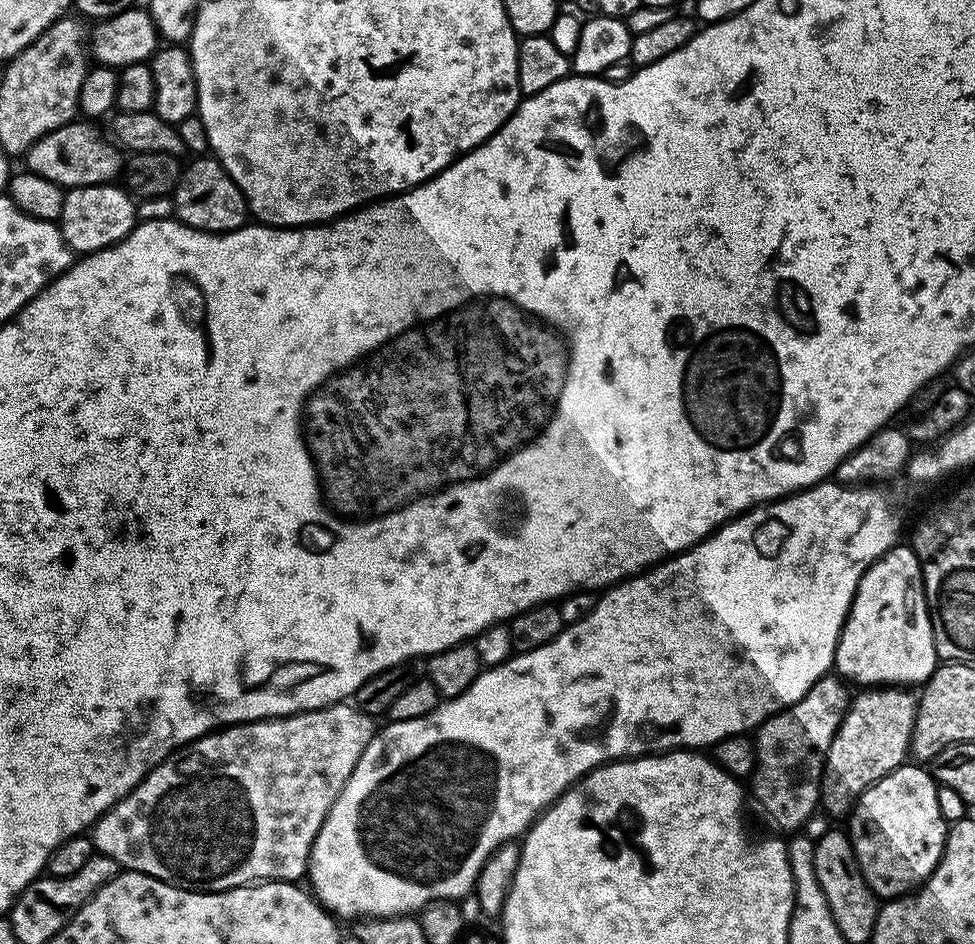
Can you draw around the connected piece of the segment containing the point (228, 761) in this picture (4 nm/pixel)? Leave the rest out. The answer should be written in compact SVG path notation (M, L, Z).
M348 702L329 704L326 708L316 708L312 712L295 712L293 716L273 716L271 720L250 720L247 724L234 724L209 732L191 740L182 748L176 749L172 755L157 764L144 781L133 792L126 793L110 810L103 812L90 829L93 849L106 858L114 858L121 869L129 872L145 872L178 888L191 888L194 892L225 892L227 888L242 888L245 884L267 882L270 880L299 881L307 873L310 850L314 846L314 838L318 838L318 830L322 830L322 822L330 814L338 794L346 786L354 766L358 766L358 758L362 758L362 750L372 741L378 731L378 724L373 717L361 712L359 708Z

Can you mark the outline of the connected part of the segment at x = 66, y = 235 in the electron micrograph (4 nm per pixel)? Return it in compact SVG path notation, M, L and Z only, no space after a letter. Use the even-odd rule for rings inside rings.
M112 182L87 184L81 188L69 188L65 191L58 227L62 238L73 253L87 254L108 248L111 244L117 244L119 240L125 240L136 227L137 205L123 187L115 188L116 186Z

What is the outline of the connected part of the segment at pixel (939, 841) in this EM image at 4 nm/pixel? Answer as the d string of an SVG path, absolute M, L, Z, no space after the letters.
M905 762L872 784L850 813L850 835L862 874L880 898L899 898L924 883L944 856L949 825L938 810L938 785L927 767Z

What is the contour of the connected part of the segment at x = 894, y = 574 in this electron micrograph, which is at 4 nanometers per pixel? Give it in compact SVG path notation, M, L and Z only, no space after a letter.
M897 543L885 556L878 558L862 574L854 594L852 608L840 631L836 647L835 675L856 686L917 686L923 685L938 666L932 637L932 620L924 597L924 579L918 558L907 543Z

